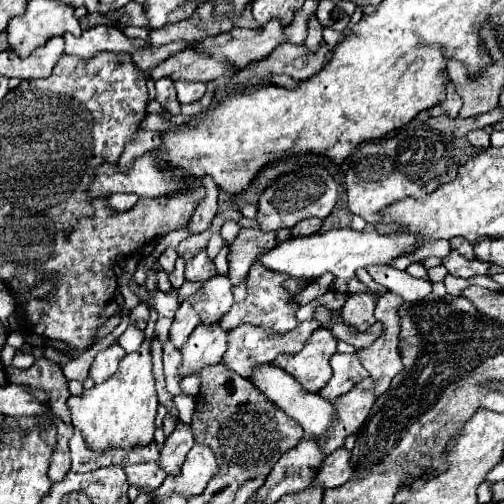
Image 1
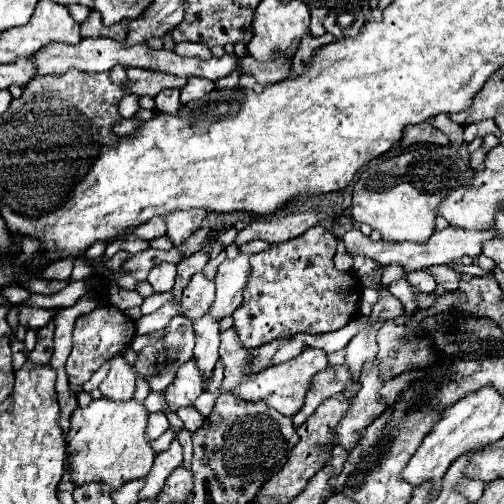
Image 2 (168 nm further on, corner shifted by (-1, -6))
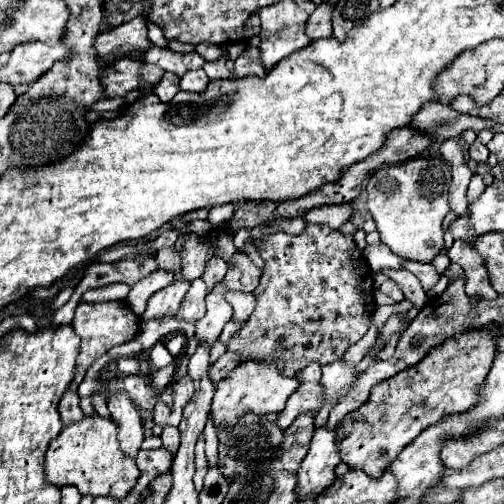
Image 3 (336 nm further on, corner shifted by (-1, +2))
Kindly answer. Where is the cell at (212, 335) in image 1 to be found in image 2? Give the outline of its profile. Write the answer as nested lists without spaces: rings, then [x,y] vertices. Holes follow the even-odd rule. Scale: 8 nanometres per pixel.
[[[189,360],[187,364],[183,364],[173,380],[173,384],[167,388],[165,392],[165,400],[167,400],[167,410],[169,412],[177,412],[179,408],[185,406],[193,406],[193,402],[199,398],[199,394],[203,392],[203,384],[201,384],[201,374],[195,366],[193,360]]]

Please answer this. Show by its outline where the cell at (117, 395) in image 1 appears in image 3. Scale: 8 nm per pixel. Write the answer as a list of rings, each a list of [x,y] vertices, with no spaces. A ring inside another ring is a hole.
[[[99,414],[85,416],[61,430],[61,434],[49,444],[45,458],[47,482],[61,486],[77,486],[81,494],[89,496],[117,496],[125,498],[127,492],[137,484],[139,468],[135,458],[127,456],[117,440],[117,424]]]

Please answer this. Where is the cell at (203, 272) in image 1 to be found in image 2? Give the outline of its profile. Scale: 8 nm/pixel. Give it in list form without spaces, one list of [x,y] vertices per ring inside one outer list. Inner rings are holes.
[[[201,272],[191,278],[187,288],[183,290],[183,306],[181,314],[189,320],[197,320],[197,316],[203,316],[209,306],[215,300],[215,282],[207,280]]]

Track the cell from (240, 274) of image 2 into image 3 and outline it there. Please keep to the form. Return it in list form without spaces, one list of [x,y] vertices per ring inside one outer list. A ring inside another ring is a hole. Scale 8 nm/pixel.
[[[225,282],[215,284],[215,288],[207,294],[207,298],[205,298],[207,300],[207,314],[195,322],[197,340],[205,340],[207,344],[213,344],[219,338],[223,326],[231,320],[233,308],[225,300],[225,294],[227,294]]]

